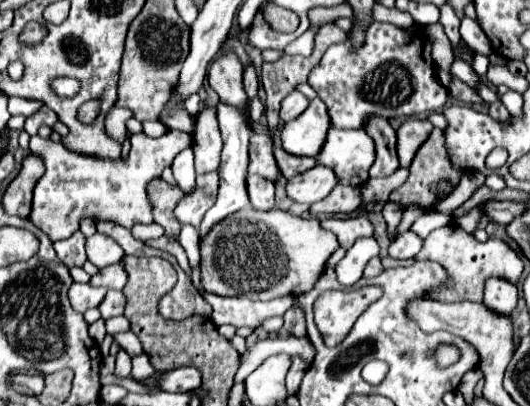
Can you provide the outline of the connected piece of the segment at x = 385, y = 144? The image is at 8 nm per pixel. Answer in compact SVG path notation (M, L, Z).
M373 117L365 127L363 127L375 143L375 165L371 165L369 175L371 177L389 177L399 169L397 153L395 153L395 129L391 127L389 121L383 117Z

